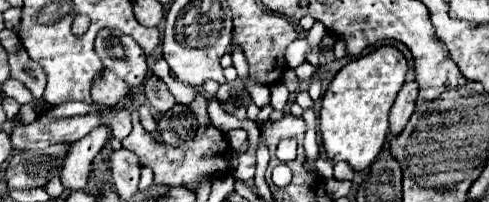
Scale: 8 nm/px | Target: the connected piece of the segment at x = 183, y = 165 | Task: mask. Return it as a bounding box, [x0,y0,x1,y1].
[122,94,230,186]

